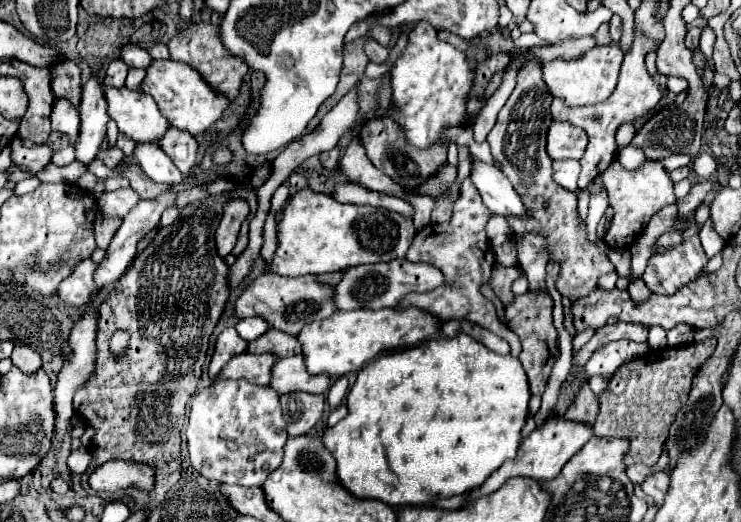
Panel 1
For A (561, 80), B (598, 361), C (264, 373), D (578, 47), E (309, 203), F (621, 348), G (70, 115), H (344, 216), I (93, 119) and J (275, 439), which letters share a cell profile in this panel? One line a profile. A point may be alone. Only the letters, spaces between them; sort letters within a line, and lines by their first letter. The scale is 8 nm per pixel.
A
B F
C
D
E H
G
I
J

